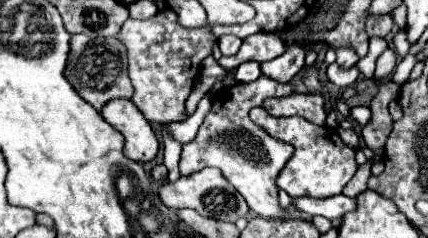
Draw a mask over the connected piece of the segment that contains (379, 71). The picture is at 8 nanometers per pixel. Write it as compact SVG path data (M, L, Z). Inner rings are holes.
M388 48L384 54L380 54L378 62L376 62L376 72L374 72L374 78L376 80L382 80L382 78L388 78L394 68L396 68L396 62L398 62L398 56L392 48Z

